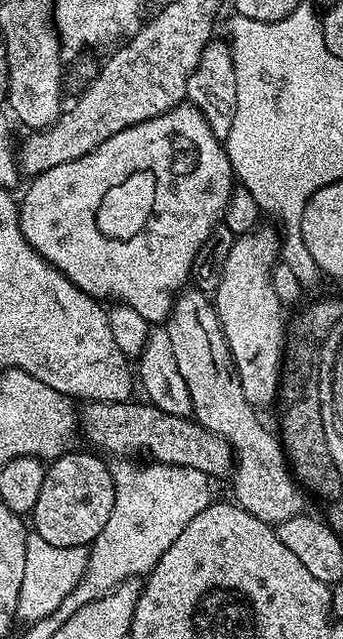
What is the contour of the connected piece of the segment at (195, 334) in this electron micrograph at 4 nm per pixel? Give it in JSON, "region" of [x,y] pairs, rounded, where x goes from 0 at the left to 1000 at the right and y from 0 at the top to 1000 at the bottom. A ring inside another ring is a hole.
{"region":[[[528,452],[507,469],[501,487],[490,491],[484,509],[496,520],[496,540],[507,543],[507,559],[531,581],[531,595],[542,595],[542,609],[554,613],[557,653],[583,667],[598,667],[612,676],[665,690],[676,696],[676,709],[688,712],[688,726],[671,750],[676,767],[688,772],[685,784],[708,798],[784,820],[831,817],[878,803],[889,797],[889,768],[869,759],[840,732],[813,684],[796,674],[790,679],[758,662],[758,654],[746,649],[755,648],[749,637],[726,632],[717,613],[706,613],[700,590],[688,587],[688,571],[676,568],[676,554],[665,549],[665,534],[641,512],[621,468],[592,454]]]}

